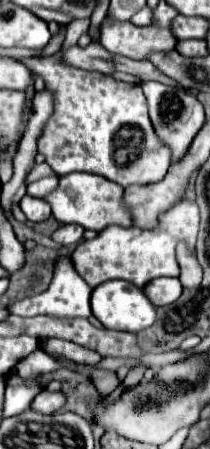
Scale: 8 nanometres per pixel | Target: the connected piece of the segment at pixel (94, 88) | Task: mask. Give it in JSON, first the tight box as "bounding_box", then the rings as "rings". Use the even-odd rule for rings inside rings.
{"bounding_box":[24,40,172,188],"rings":[[[66,40],[52,56],[24,60],[32,72],[44,78],[46,88],[54,94],[54,114],[38,138],[38,152],[46,156],[50,168],[58,176],[70,172],[100,174],[124,188],[164,178],[172,162],[172,152],[152,128],[142,88],[66,64],[60,54],[64,48],[68,48]]]}

